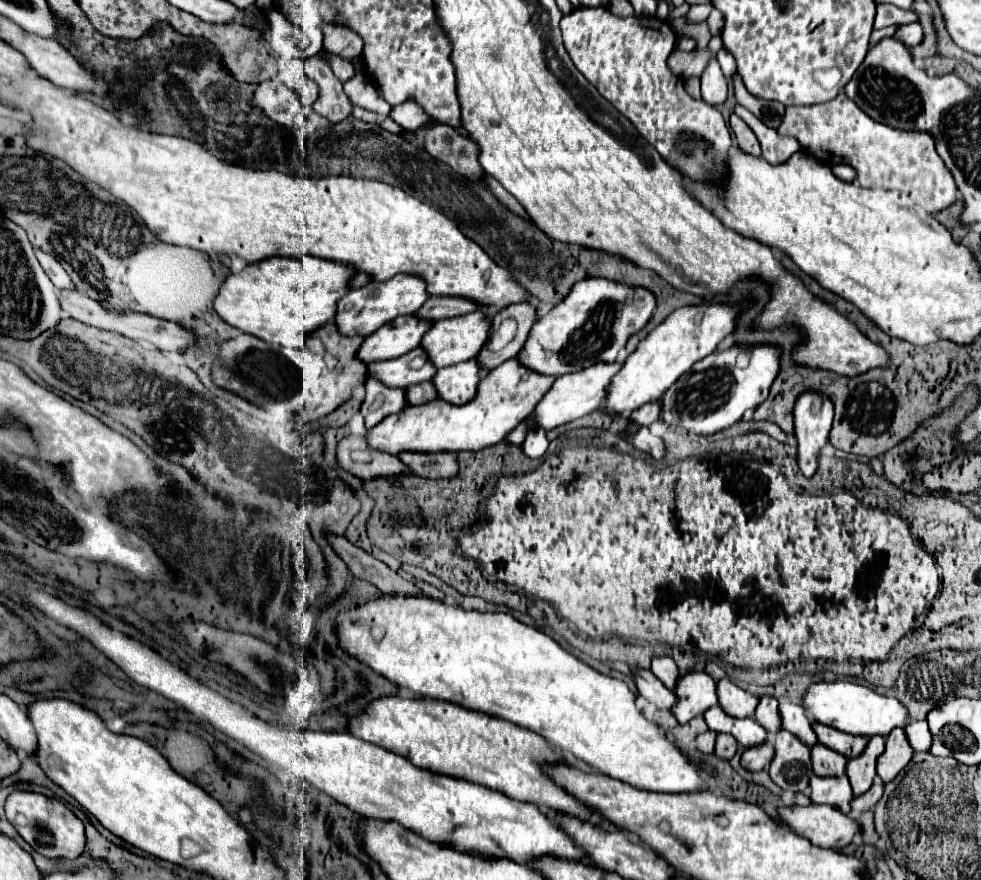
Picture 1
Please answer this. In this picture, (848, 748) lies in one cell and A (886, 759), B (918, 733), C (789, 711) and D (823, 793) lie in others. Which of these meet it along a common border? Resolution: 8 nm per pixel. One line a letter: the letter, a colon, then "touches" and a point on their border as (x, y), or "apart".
A: apart
B: apart
C: touches (814, 732)
D: apart

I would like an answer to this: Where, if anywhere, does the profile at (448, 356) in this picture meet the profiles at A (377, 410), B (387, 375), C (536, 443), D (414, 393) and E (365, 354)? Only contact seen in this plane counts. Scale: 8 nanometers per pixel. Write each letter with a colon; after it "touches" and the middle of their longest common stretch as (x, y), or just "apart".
A: apart
B: touches (429, 357)
C: apart
D: apart
E: touches (425, 335)

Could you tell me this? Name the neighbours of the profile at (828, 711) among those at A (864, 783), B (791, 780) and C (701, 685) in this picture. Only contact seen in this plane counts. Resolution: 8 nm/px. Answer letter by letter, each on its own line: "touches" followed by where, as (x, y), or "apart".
A: touches (878, 734)
B: apart
C: apart

